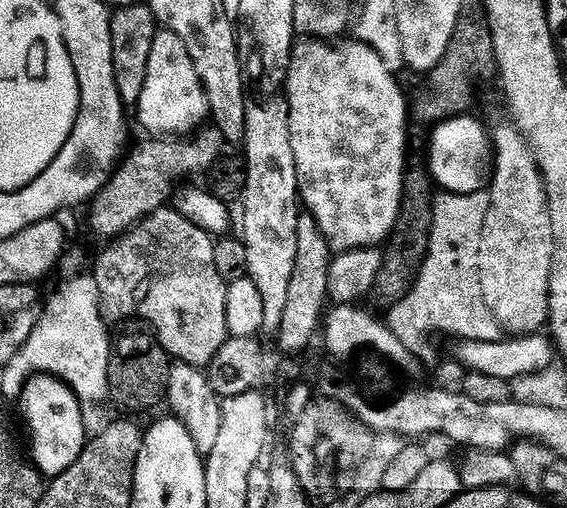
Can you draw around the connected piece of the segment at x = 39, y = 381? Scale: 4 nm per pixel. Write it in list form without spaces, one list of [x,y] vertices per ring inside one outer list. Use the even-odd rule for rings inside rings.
[[[47,374],[33,375],[23,385],[19,400],[24,407],[28,436],[32,439],[31,463],[41,477],[55,478],[62,475],[67,468],[74,466],[74,462],[78,462],[86,443],[82,401],[63,380]]]

